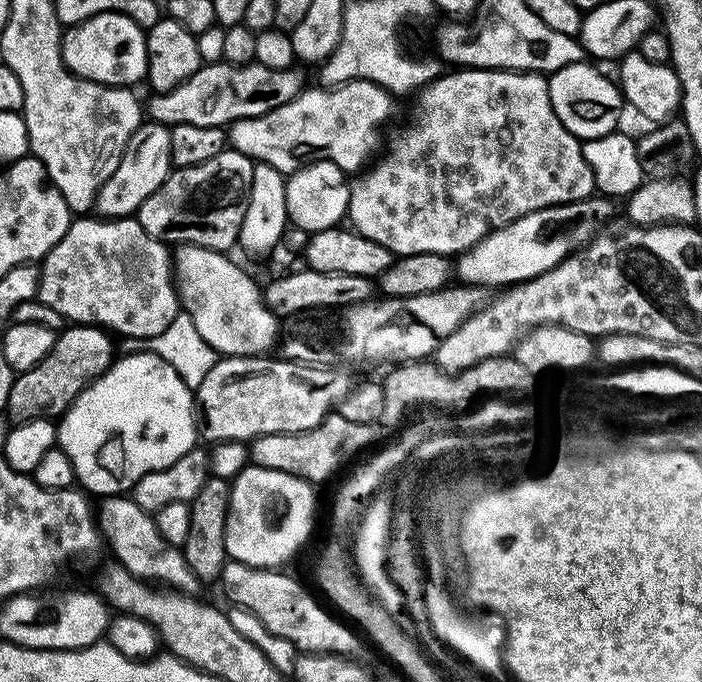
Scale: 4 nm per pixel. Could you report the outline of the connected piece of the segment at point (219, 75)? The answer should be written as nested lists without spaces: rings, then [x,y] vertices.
[[[219,62],[220,64],[208,64],[205,63],[202,67],[200,67],[199,70],[196,71],[196,73],[193,74],[192,77],[189,78],[186,82],[182,82],[180,85],[178,85],[175,90],[171,92],[170,95],[168,94],[156,94],[153,95],[151,98],[152,101],[147,101],[146,104],[146,112],[148,115],[148,112],[153,121],[158,124],[162,124],[165,126],[171,126],[174,124],[201,124],[202,126],[214,126],[215,128],[219,128],[221,126],[228,126],[231,125],[232,121],[234,120],[242,120],[245,116],[261,116],[263,112],[267,112],[269,107],[272,105],[275,105],[277,103],[278,97],[276,95],[279,94],[280,91],[284,88],[284,83],[288,80],[289,73],[284,70],[277,70],[274,68],[267,68],[266,66],[262,66],[261,64],[251,62],[249,64],[243,65],[243,67],[239,68],[236,66],[233,66],[230,63],[227,62]]]

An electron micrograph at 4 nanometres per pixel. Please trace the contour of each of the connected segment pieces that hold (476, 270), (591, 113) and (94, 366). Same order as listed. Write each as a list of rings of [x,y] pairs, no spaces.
[[[596,198],[531,212],[510,222],[505,228],[492,229],[484,239],[476,241],[467,251],[459,253],[454,264],[455,275],[460,275],[459,279],[465,285],[487,286],[489,289],[496,288],[499,284],[535,281],[569,254],[587,245],[599,218],[600,204]]]
[[[581,62],[562,66],[558,74],[548,80],[550,102],[554,106],[554,114],[574,134],[576,139],[583,142],[608,136],[617,131],[620,120],[620,107],[625,107],[626,101],[621,95],[621,89],[612,84],[595,68],[595,63]]]
[[[72,324],[57,335],[54,346],[42,362],[19,373],[10,386],[6,416],[13,425],[31,420],[59,418],[67,412],[76,397],[117,359],[113,333],[94,324]]]

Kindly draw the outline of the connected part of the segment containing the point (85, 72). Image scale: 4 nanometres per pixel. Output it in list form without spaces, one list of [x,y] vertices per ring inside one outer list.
[[[103,12],[80,24],[71,25],[63,33],[60,56],[69,72],[93,84],[136,86],[148,74],[145,29],[121,12]]]

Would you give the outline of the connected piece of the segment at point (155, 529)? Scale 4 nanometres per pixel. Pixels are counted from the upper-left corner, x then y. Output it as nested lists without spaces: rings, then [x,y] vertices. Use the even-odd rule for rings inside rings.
[[[131,495],[105,496],[98,504],[98,527],[103,539],[112,543],[112,552],[117,556],[119,563],[134,573],[144,572],[141,580],[159,582],[166,586],[169,580],[176,580],[173,589],[180,584],[192,584],[192,572],[183,551],[177,545],[172,544],[164,536],[161,536],[157,521],[151,513],[142,510]]]

